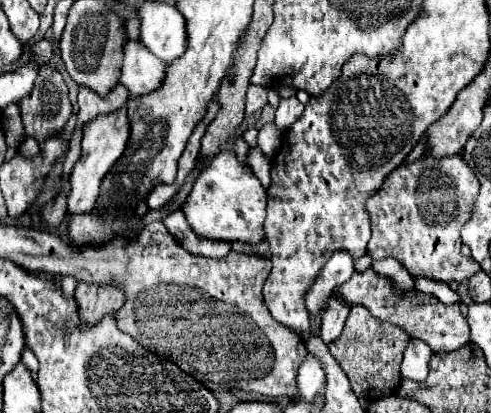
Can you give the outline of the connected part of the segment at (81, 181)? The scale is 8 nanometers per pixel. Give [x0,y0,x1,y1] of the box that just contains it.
[69,105,129,213]

